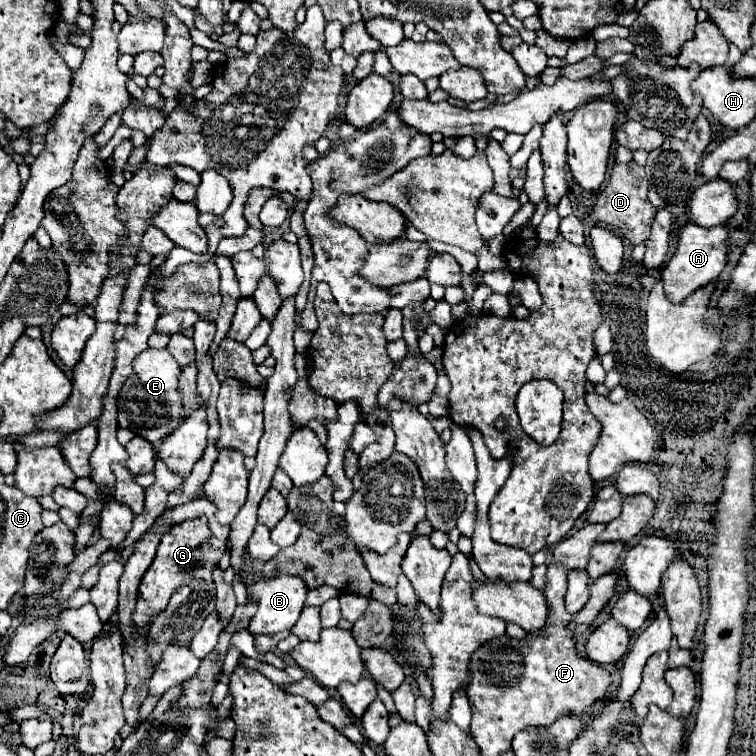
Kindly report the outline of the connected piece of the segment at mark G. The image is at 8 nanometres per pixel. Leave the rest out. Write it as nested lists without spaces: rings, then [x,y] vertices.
[[[205,516],[185,520],[185,522],[169,528],[163,534],[161,544],[157,548],[157,554],[155,554],[149,570],[145,572],[145,576],[141,580],[141,586],[139,586],[141,600],[137,602],[137,610],[133,616],[133,622],[137,624],[137,628],[149,630],[153,616],[159,614],[167,606],[171,594],[177,592],[179,586],[189,584],[191,580],[213,582],[213,564],[217,564],[225,552],[227,552],[225,540],[219,540],[211,534]]]

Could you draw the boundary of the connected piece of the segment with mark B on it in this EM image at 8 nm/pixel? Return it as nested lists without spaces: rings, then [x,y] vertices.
[[[299,576],[261,578],[259,582],[247,586],[249,600],[259,606],[259,614],[253,616],[253,620],[249,622],[249,632],[251,634],[275,636],[277,632],[289,630],[297,622],[297,618],[299,618],[299,612],[301,612],[303,602],[305,602],[305,594],[307,594],[307,586],[305,586],[305,582]]]

